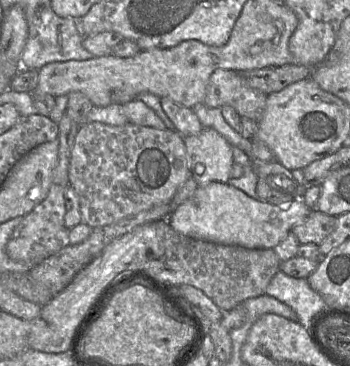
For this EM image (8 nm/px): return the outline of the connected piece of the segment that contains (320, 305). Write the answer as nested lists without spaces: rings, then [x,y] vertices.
[[[281,271],[273,276],[265,294],[288,305],[296,313],[298,322],[307,330],[313,316],[327,307],[306,278],[294,278]]]

